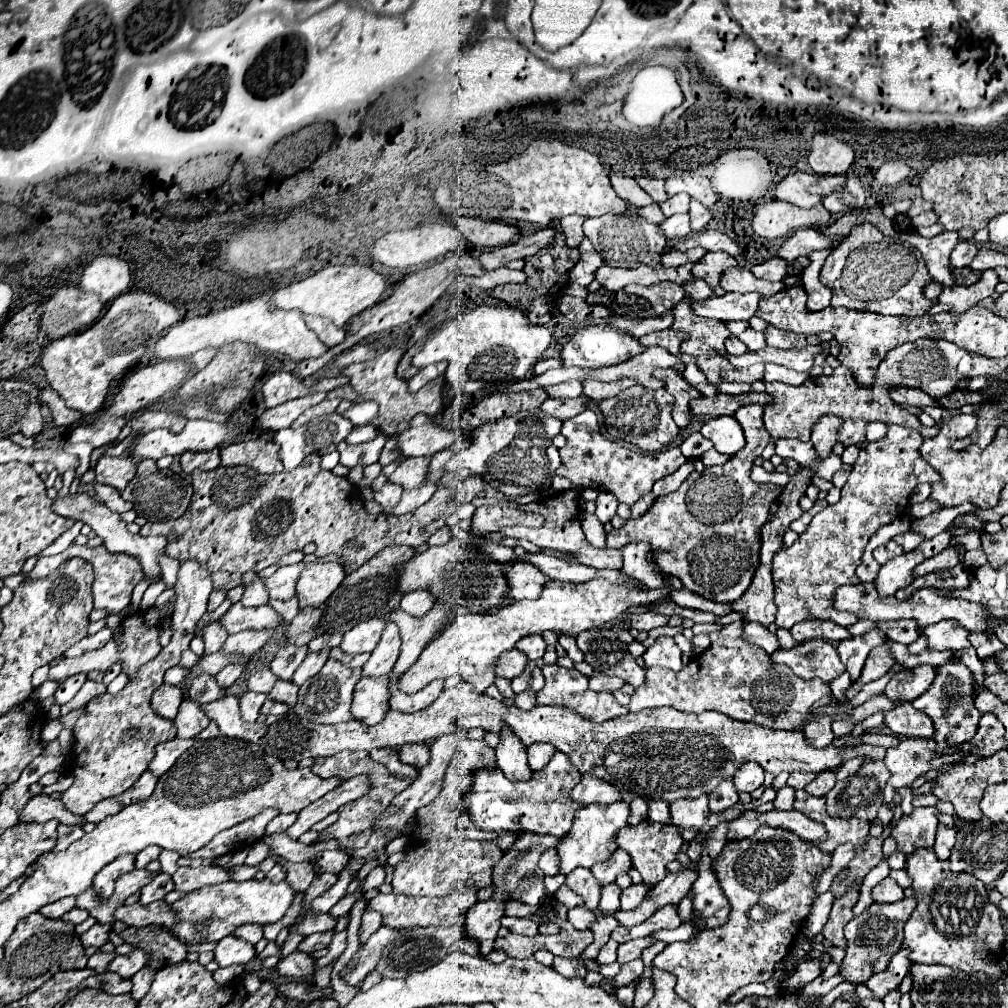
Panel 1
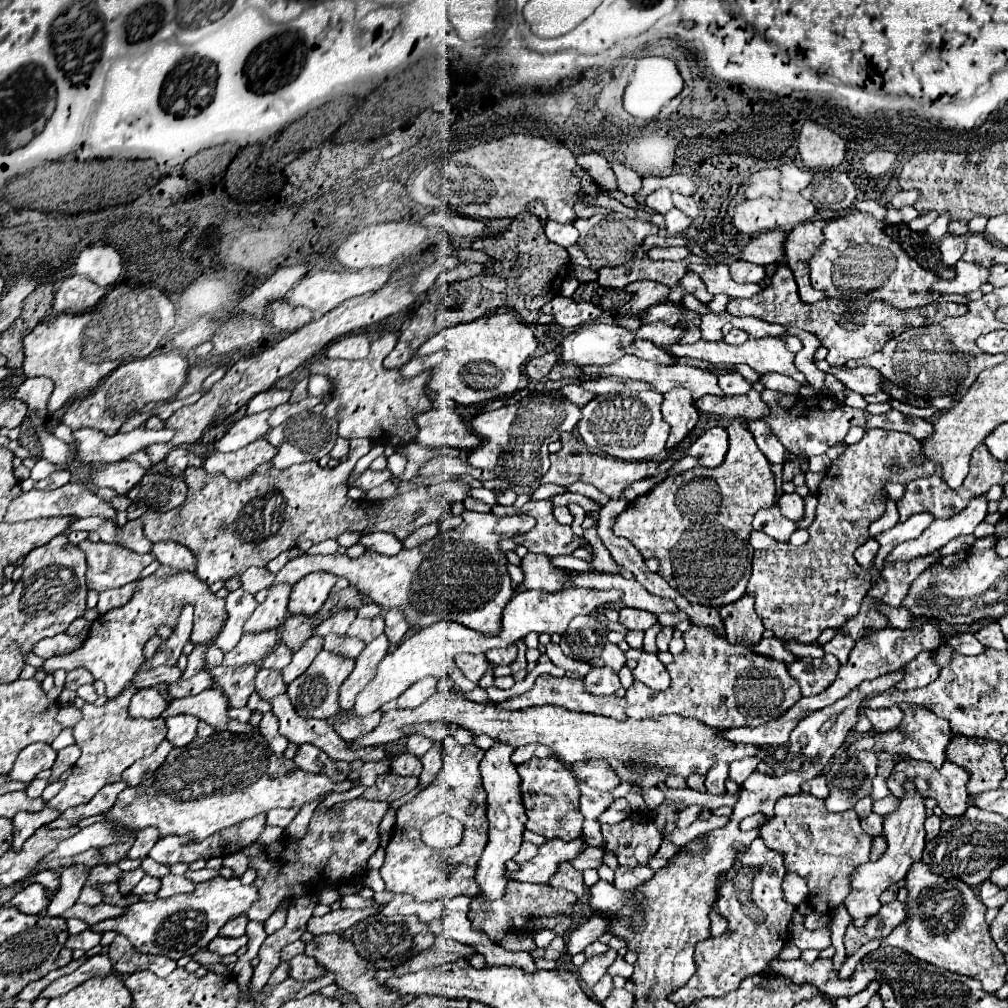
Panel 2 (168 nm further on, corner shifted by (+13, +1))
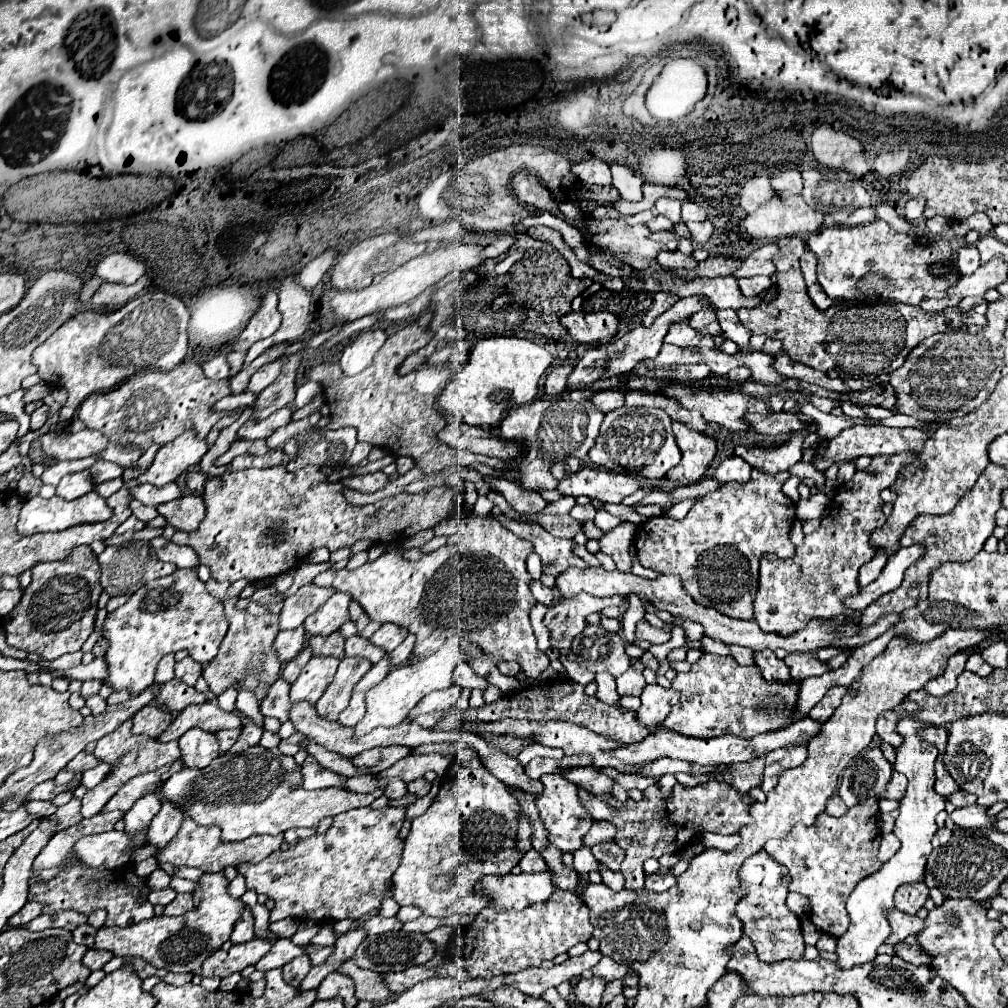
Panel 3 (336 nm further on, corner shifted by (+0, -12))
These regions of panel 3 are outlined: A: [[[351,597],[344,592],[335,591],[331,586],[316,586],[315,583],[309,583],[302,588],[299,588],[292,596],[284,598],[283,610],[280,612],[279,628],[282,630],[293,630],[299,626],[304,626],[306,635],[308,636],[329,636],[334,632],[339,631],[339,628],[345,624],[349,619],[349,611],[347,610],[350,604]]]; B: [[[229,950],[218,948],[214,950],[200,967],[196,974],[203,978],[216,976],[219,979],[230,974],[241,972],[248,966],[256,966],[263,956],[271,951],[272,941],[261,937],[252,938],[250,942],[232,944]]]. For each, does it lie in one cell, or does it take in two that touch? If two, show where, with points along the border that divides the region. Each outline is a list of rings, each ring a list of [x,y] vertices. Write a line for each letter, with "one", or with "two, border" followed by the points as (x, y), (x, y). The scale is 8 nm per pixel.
A: two, border (336, 591), (311, 613), (302, 625)
B: one

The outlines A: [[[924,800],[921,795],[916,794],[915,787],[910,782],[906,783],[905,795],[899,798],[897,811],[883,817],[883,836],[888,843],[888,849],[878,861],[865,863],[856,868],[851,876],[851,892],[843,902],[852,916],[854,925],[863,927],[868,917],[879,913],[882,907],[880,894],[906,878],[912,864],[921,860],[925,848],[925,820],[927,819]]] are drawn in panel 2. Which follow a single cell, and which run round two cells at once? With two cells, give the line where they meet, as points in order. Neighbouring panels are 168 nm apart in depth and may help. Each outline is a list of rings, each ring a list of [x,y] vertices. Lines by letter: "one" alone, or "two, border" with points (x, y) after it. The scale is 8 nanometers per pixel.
A: one

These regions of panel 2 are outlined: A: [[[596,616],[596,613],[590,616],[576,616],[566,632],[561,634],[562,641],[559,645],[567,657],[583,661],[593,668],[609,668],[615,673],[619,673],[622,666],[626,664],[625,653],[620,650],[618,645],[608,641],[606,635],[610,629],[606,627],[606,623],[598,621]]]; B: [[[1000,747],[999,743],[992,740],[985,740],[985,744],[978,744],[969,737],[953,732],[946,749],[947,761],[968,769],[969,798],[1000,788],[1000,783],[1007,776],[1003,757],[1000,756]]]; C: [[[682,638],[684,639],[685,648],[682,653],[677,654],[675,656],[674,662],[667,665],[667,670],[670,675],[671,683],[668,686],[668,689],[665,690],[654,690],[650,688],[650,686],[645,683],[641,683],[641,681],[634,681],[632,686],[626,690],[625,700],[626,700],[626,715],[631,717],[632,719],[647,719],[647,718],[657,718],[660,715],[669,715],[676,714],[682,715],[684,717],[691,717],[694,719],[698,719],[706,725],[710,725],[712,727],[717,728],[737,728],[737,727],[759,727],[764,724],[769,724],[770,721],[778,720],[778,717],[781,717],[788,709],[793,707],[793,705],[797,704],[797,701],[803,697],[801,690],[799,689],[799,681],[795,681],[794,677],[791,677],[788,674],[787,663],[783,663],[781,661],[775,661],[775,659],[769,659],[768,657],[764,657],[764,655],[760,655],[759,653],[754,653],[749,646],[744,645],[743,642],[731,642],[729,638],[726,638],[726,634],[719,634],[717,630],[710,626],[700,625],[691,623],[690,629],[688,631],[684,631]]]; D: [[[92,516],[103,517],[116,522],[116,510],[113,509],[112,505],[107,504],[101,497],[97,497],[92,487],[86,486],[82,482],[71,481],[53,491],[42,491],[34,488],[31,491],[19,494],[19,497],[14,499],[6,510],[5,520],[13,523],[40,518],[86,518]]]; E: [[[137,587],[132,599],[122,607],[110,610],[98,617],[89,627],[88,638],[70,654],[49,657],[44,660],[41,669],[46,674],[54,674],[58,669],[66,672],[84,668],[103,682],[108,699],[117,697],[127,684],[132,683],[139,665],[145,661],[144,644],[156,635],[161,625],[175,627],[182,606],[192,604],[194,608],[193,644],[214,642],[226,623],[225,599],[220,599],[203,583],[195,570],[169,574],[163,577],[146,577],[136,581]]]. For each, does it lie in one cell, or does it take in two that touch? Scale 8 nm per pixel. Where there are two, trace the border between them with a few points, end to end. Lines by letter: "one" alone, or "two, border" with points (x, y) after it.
A: one
B: one
C: one
D: one
E: one

